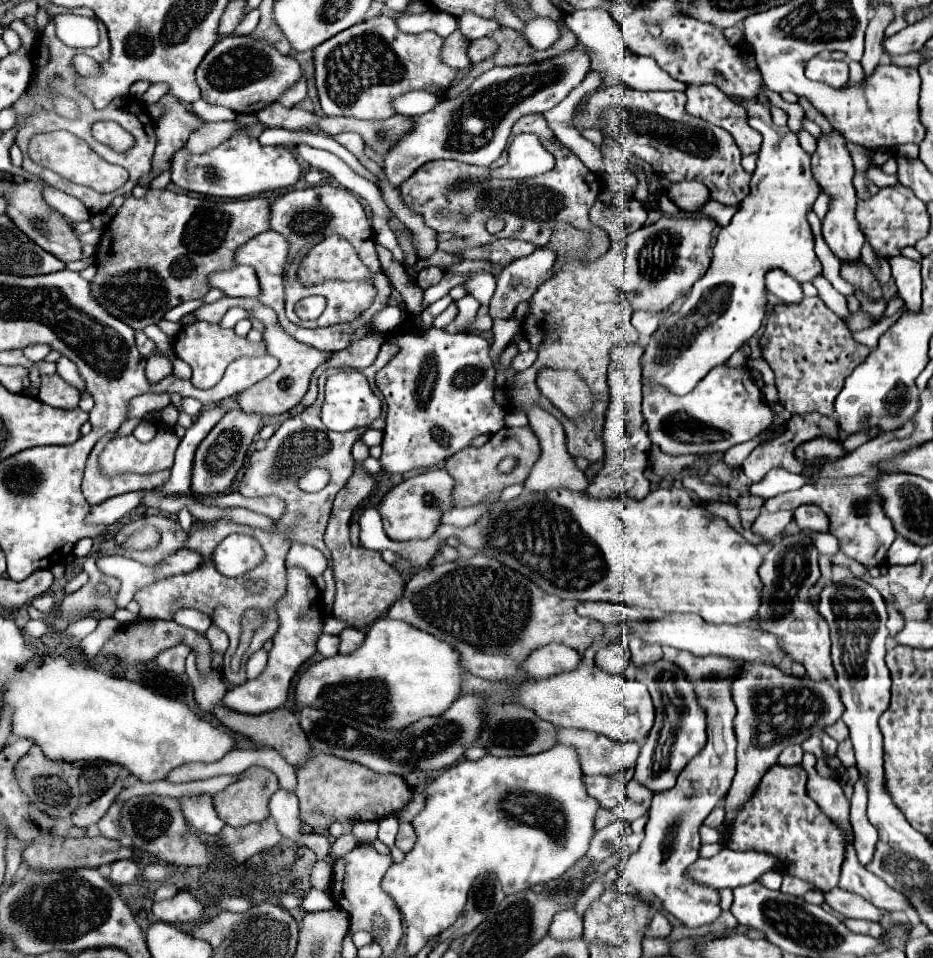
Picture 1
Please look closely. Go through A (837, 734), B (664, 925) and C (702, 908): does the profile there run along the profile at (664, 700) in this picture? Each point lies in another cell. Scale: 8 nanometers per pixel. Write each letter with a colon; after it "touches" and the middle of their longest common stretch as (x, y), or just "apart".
A: apart
B: apart
C: touches (704, 744)

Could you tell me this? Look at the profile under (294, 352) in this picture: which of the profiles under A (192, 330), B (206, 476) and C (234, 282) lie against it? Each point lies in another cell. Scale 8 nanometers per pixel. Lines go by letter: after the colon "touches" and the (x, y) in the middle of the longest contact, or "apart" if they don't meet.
A: touches (208, 321)
B: touches (250, 411)
C: touches (240, 296)

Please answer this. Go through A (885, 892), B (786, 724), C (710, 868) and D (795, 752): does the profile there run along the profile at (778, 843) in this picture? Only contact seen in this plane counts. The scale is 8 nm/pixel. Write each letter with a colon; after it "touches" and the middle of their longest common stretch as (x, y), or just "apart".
A: touches (842, 864)
B: touches (748, 798)
C: touches (757, 851)
D: touches (788, 765)

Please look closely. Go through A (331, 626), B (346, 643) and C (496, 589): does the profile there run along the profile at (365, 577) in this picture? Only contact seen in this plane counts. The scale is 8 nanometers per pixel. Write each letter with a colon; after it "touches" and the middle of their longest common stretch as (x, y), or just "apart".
A: touches (339, 619)
B: touches (356, 627)
C: touches (397, 599)

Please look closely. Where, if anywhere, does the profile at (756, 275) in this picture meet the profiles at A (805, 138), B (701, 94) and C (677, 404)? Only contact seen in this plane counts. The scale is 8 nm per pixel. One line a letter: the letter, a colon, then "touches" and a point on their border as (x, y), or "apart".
A: touches (801, 145)
B: touches (749, 124)
C: touches (689, 391)

